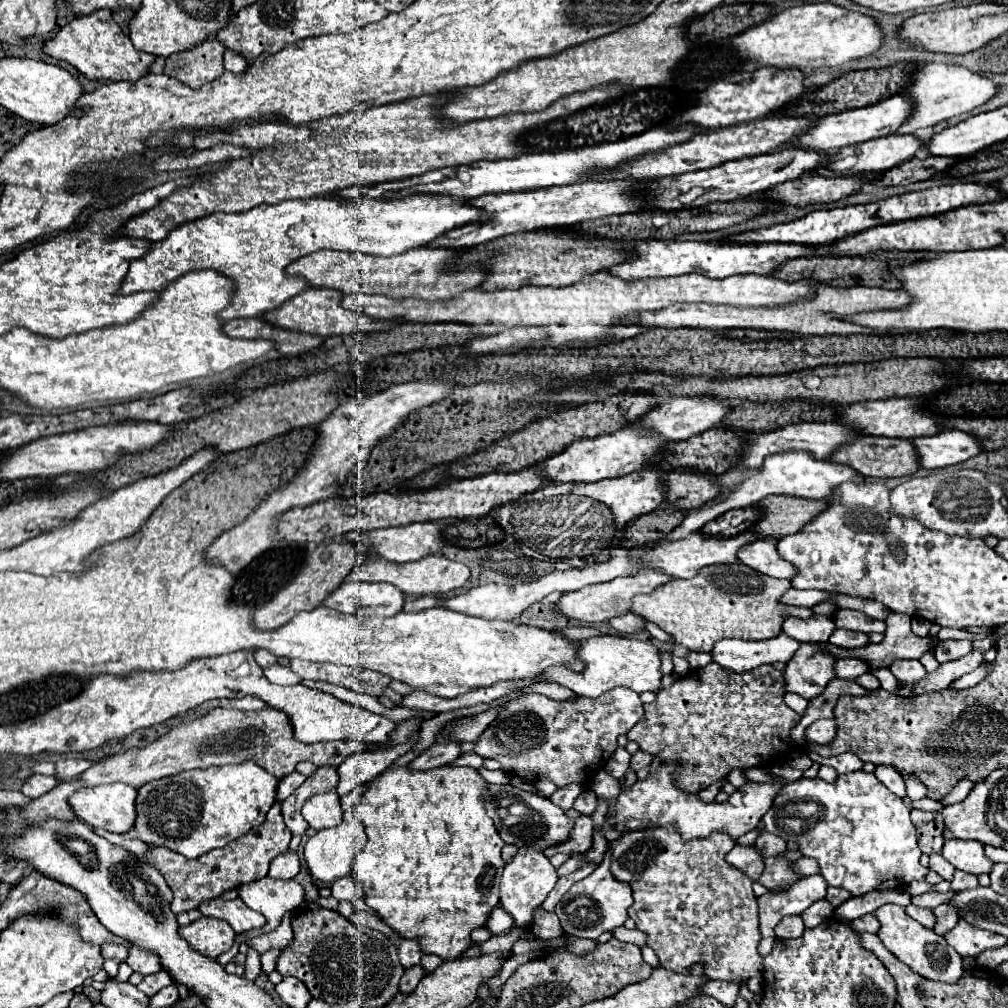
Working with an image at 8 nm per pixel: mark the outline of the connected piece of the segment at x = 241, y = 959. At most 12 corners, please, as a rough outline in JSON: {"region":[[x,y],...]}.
{"region":[[236,954],[226,966],[230,974],[244,976],[246,956]]}

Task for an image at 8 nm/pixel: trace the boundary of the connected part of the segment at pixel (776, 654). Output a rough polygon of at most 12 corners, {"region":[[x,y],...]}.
{"region":[[720,640],[712,662],[728,672],[788,662],[800,642]]}

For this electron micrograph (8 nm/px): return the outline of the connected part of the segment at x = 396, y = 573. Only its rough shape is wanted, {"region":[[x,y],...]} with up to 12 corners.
{"region":[[444,556],[368,560],[346,582],[390,582],[404,594],[444,594],[470,570]]}

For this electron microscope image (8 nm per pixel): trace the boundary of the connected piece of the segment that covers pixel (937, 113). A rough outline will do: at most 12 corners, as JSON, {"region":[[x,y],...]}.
{"region":[[962,64],[916,70],[912,134],[968,114],[1000,92]]}

